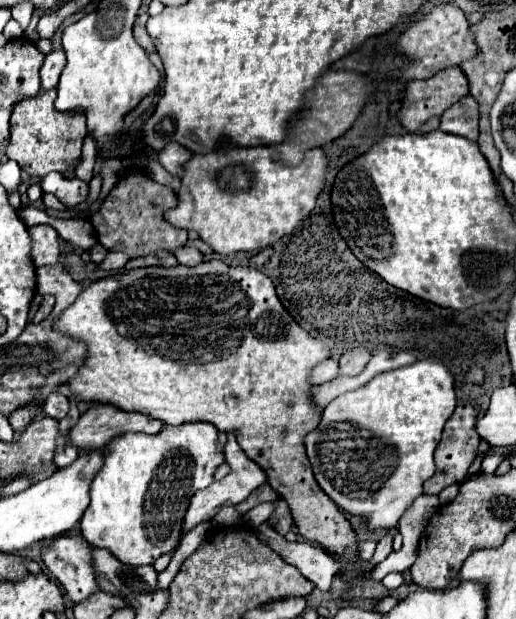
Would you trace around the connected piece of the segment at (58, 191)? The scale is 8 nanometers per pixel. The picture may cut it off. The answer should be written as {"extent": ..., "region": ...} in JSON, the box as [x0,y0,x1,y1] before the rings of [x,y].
{"extent":[41,174,89,210],"region":[[[47,174],[41,180],[41,188],[43,192],[51,192],[59,198],[59,202],[63,202],[67,206],[67,210],[83,204],[89,198],[89,184],[79,180],[79,178],[63,178],[61,174]]]}

